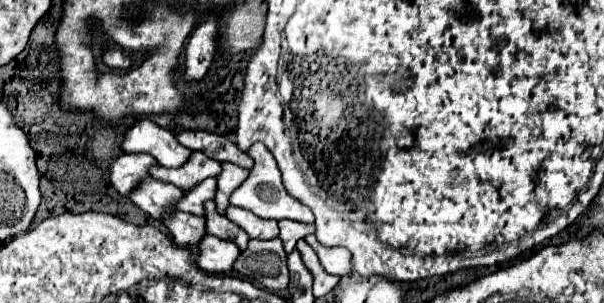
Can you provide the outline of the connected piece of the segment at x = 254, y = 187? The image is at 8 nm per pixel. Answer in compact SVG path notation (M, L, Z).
M256 142L249 152L247 152L253 160L255 160L255 166L251 168L251 174L249 178L231 194L229 202L233 206L241 206L241 208L247 208L251 212L255 212L257 216L261 218L271 218L275 216L275 220L297 220L297 222L313 222L313 212L303 204L303 202L297 202L297 198L289 196L289 192L285 190L283 182L281 182L281 172L279 172L279 166L275 162L275 156L263 146L263 143Z

